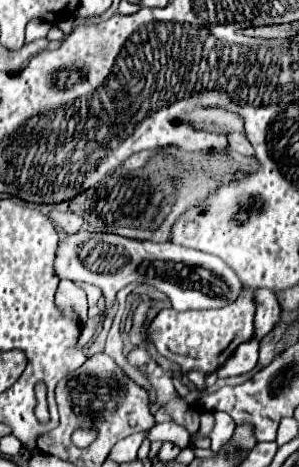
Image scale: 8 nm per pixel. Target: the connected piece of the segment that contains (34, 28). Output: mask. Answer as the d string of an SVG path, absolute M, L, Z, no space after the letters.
M31 20L27 24L27 36L25 36L25 42L33 42L37 38L45 38L47 36L47 22L41 22L41 20Z

